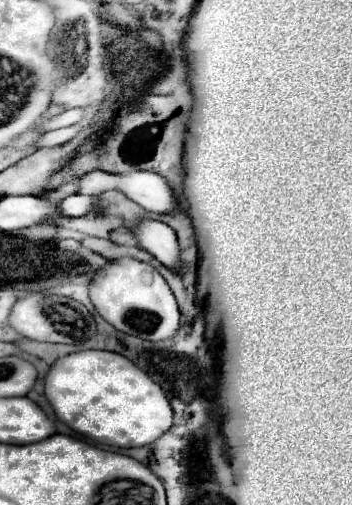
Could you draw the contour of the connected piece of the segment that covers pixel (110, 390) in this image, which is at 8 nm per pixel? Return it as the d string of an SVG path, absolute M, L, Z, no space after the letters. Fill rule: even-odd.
M79 351L55 361L45 377L45 395L67 427L111 447L145 447L173 425L173 409L163 389L119 353Z

